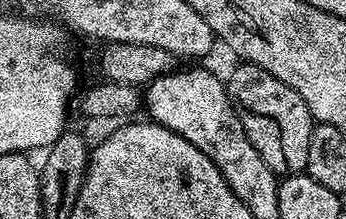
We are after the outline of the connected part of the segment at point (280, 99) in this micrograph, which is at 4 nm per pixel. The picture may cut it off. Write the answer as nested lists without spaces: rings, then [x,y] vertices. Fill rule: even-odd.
[[[243,62],[231,73],[230,79],[225,80],[226,90],[230,92],[233,102],[243,112],[255,107],[266,119],[274,122],[278,130],[278,151],[286,162],[287,172],[302,173],[306,170],[309,157],[310,135],[313,133],[316,120],[311,117],[308,105],[294,91],[293,87],[284,87],[276,77],[272,77],[255,63]]]

